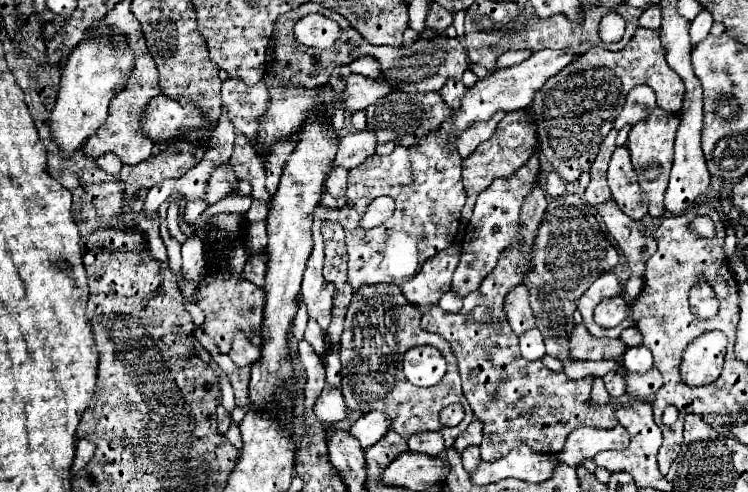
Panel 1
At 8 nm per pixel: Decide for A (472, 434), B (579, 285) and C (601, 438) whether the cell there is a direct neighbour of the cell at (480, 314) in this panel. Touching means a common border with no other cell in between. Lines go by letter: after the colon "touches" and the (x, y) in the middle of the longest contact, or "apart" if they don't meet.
A: touches (482, 428)
B: touches (533, 241)
C: touches (583, 426)

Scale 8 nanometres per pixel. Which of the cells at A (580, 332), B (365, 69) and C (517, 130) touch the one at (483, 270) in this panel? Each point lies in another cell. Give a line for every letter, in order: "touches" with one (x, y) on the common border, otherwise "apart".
A: apart
B: apart
C: touches (494, 179)

